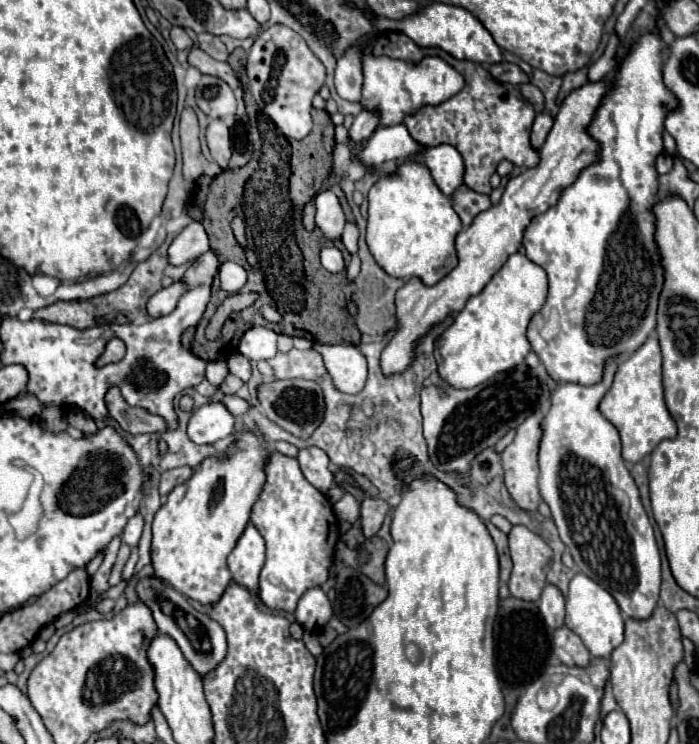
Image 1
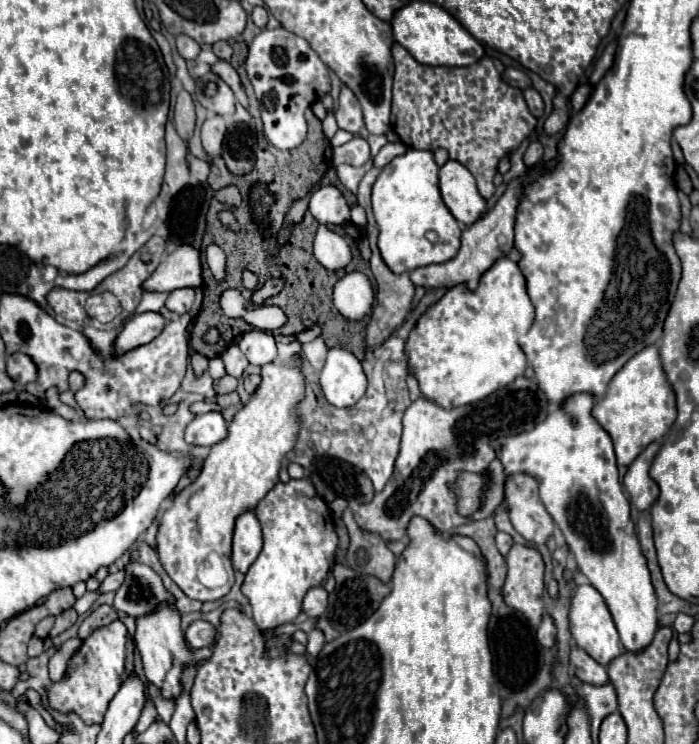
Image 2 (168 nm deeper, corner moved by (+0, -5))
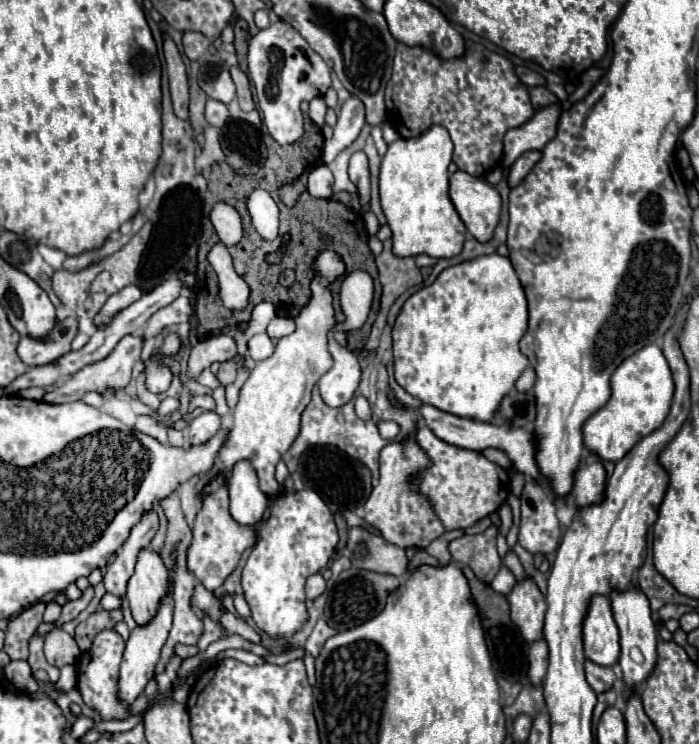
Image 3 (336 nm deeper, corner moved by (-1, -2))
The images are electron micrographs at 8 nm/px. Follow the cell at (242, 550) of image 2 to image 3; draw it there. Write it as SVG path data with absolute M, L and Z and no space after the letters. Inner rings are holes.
M240 460L232 468L230 476L230 514L238 524L258 524L268 498L258 486L258 476L250 460Z

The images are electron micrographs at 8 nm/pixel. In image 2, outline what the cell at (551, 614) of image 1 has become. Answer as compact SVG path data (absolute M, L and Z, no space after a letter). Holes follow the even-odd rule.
M545 613L543 619L541 619L541 625L537 627L537 641L543 647L553 647L555 645L555 637L557 637L555 621L553 621L553 617L549 613Z

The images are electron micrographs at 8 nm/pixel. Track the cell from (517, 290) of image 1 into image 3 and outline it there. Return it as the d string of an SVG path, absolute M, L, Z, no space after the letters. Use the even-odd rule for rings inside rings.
M500 254L480 256L446 268L430 286L414 292L402 306L392 328L394 340L394 378L414 398L454 416L490 422L502 398L512 390L528 358L522 356L518 342L526 334L526 296L512 262Z

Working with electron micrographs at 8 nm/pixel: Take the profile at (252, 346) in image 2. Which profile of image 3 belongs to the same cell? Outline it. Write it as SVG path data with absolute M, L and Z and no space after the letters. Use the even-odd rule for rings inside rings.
M256 334L248 340L248 354L252 360L266 360L274 352L274 344L268 334Z

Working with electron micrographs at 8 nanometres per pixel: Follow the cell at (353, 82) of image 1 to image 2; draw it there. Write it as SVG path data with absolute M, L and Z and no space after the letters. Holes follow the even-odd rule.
M341 85L341 95L339 95L339 109L335 111L335 119L339 123L339 129L359 133L363 127L363 115L361 115L361 105L355 97L355 93L347 87Z

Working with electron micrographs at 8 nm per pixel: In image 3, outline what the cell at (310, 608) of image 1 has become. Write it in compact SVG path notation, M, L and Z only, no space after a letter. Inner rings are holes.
M312 574L312 576L308 576L308 580L306 580L306 596L308 596L310 600L318 598L324 590L326 590L326 580L322 578L322 574Z

